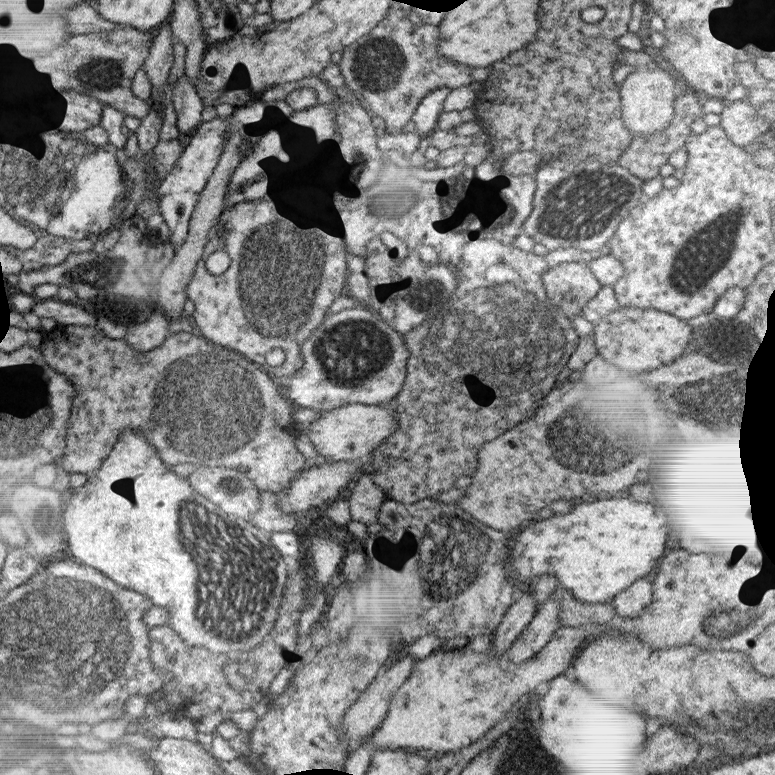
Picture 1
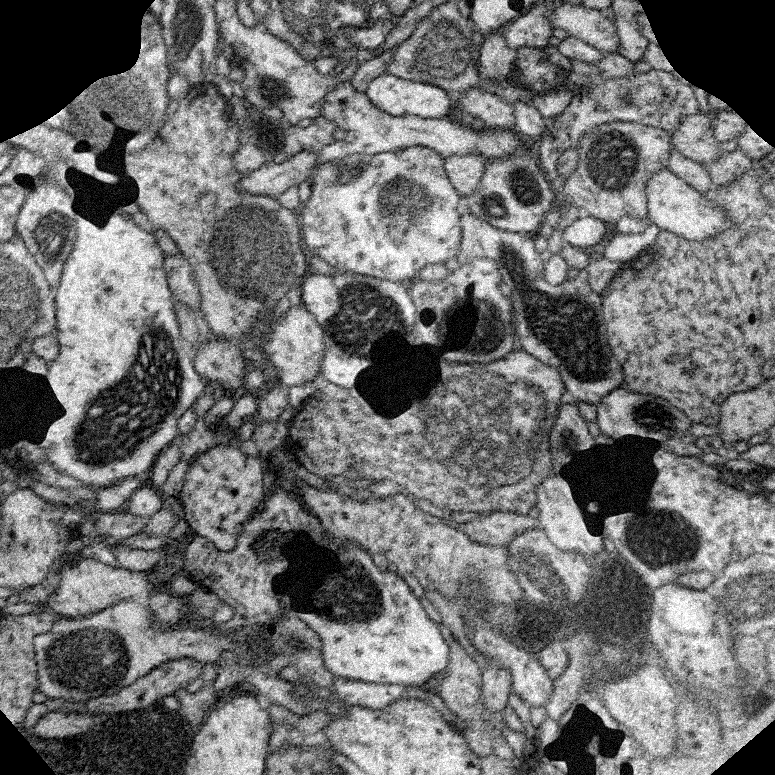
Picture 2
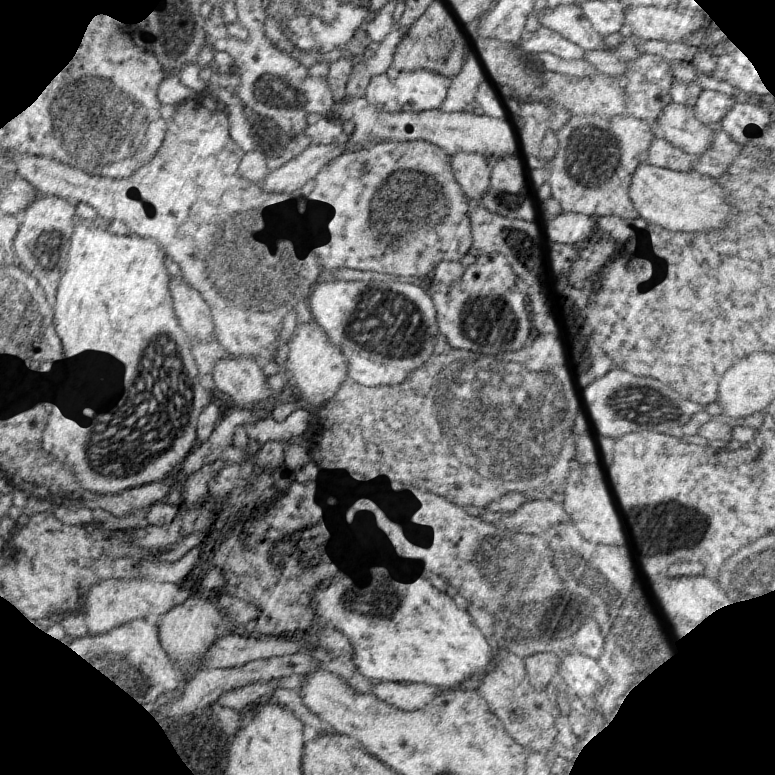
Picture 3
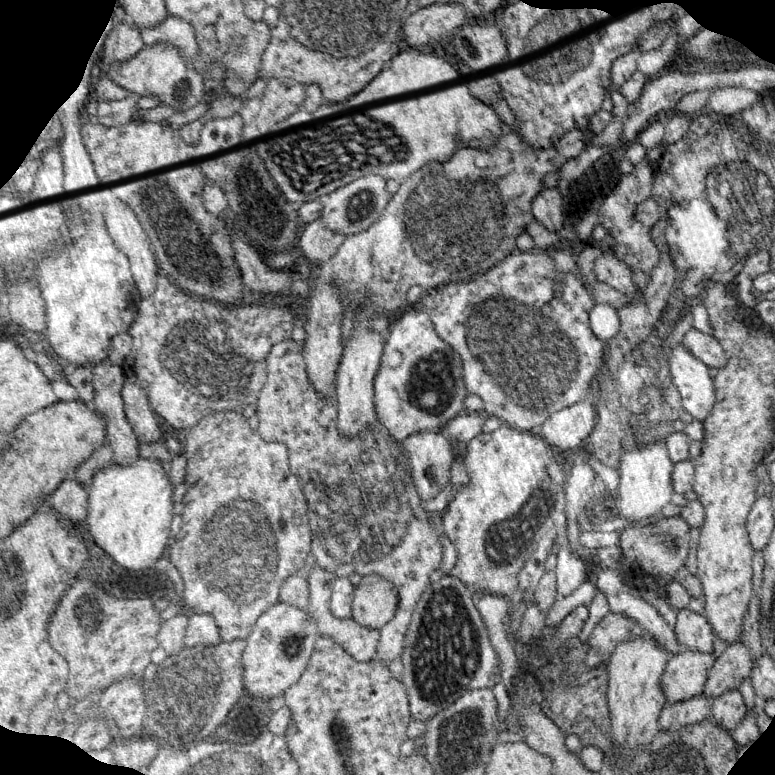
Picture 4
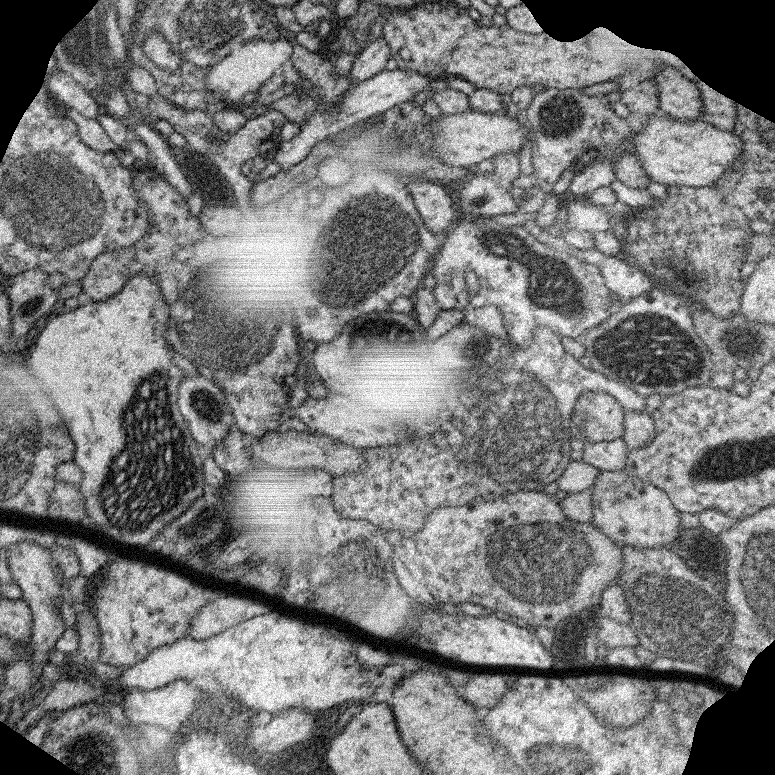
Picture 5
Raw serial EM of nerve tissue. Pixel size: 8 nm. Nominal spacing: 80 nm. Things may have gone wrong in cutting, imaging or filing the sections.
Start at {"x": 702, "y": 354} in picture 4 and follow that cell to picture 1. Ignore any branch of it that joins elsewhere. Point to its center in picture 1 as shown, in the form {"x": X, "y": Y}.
{"x": 187, "y": 105}

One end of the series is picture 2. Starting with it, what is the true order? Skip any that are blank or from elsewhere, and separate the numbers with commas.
2, 3, 1, 5, 4

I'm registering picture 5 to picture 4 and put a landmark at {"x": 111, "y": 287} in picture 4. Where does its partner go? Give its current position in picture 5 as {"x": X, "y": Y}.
{"x": 287, "y": 633}

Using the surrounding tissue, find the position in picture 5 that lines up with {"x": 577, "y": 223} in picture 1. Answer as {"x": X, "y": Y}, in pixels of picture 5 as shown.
{"x": 634, "y": 364}

